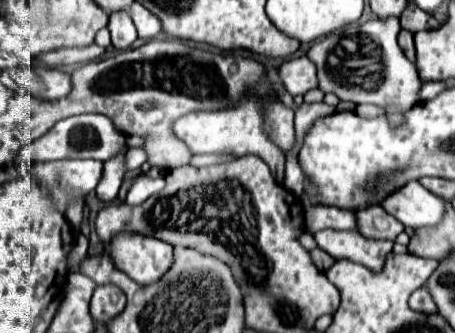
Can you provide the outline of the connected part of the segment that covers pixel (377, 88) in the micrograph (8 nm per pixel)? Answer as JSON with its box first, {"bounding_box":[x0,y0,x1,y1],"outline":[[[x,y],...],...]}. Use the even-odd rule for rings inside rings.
{"bounding_box":[279,18,423,126],"outline":[[[377,18],[365,24],[349,24],[323,40],[313,42],[307,56],[283,62],[279,66],[281,82],[291,96],[297,96],[317,88],[319,78],[321,92],[333,92],[339,100],[353,104],[375,104],[383,108],[391,126],[401,126],[401,122],[405,122],[403,114],[419,102],[419,88],[423,82],[417,76],[415,64],[405,58],[397,44],[399,30],[399,18]]]}

